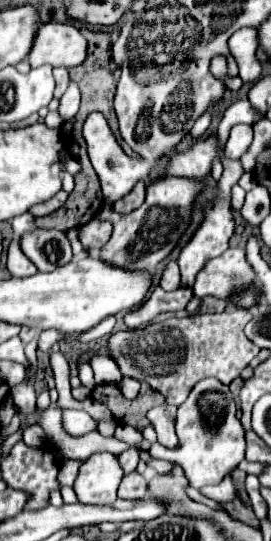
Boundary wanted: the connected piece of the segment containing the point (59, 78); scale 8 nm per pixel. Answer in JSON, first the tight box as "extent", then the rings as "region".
{"extent":[54,69,70,99],"region":[[[54,69],[54,79],[56,85],[54,97],[60,99],[62,95],[64,95],[66,87],[68,87],[68,83],[70,83],[70,79],[68,79],[68,71],[66,71],[66,69]]]}

